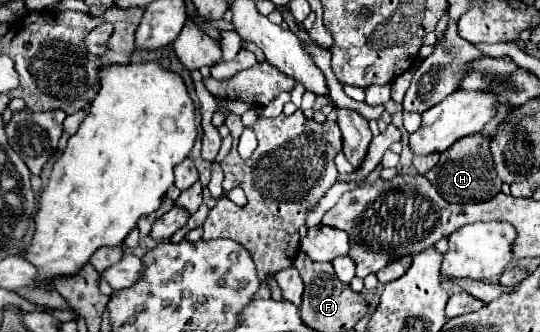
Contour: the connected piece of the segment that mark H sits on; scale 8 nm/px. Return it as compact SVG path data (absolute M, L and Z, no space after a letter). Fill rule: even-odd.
M479 132L463 136L451 148L447 148L439 164L427 172L427 180L441 192L441 196L449 202L481 202L491 200L501 192L501 180L493 166L493 156L489 148L489 138L481 136Z

